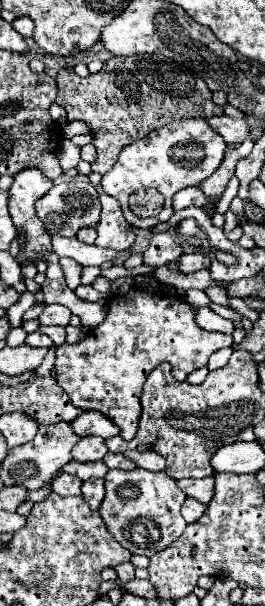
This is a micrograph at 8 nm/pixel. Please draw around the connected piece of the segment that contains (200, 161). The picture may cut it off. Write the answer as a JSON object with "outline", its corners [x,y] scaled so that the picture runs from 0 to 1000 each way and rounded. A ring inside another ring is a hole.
{"outline":[[[725,195],[725,198],[679,198],[657,205],[634,205],[619,211],[589,211],[558,221],[551,231],[521,231],[491,241],[475,241],[445,267],[423,274],[415,284],[385,290],[385,310],[400,320],[438,327],[460,340],[468,360],[483,370],[521,376],[581,376],[604,366],[626,366],[649,353],[649,323],[709,307],[747,307],[762,297],[800,290],[815,277],[830,274],[845,261],[845,228],[770,198],[770,195]],[[521,310],[589,310],[619,323],[619,343],[581,360],[528,360],[506,356],[483,343],[483,323]]]}

